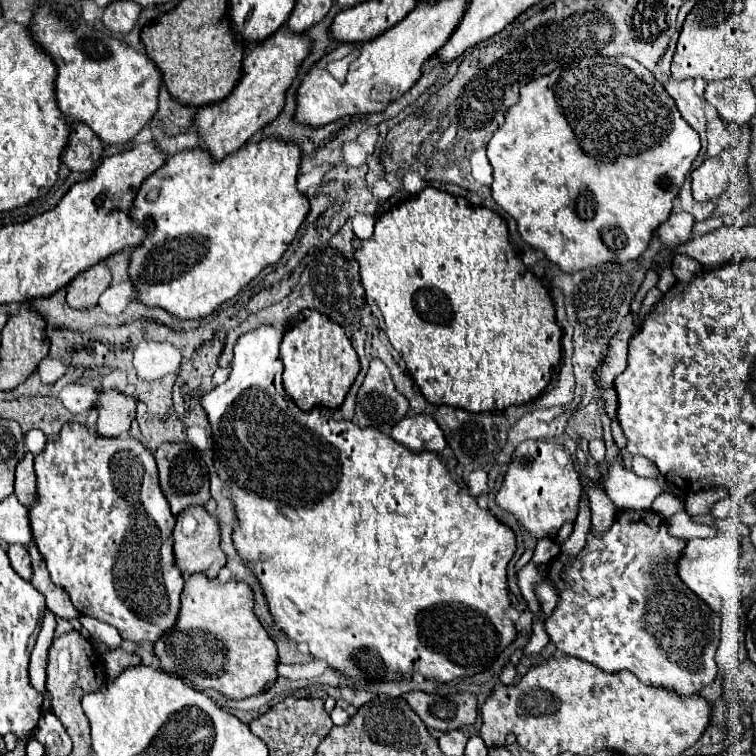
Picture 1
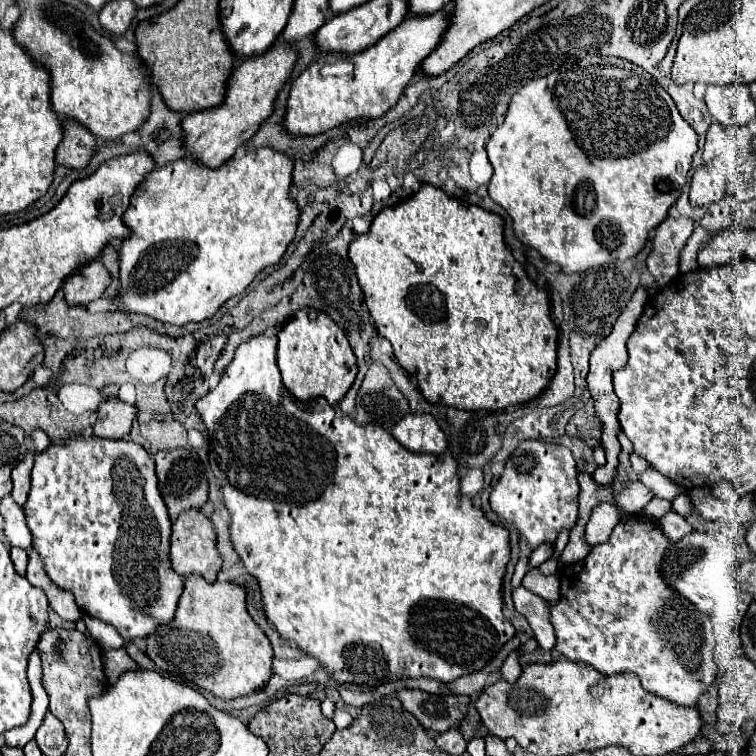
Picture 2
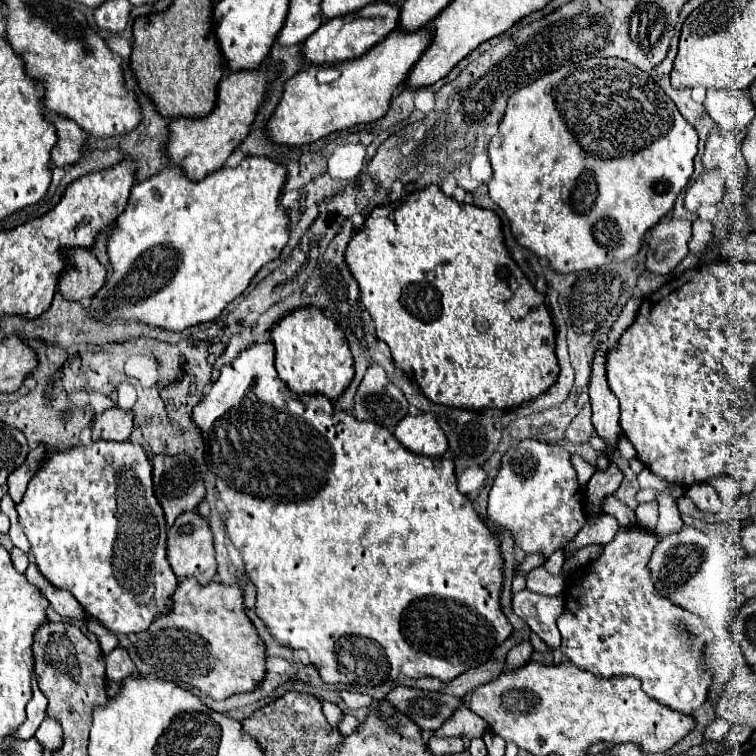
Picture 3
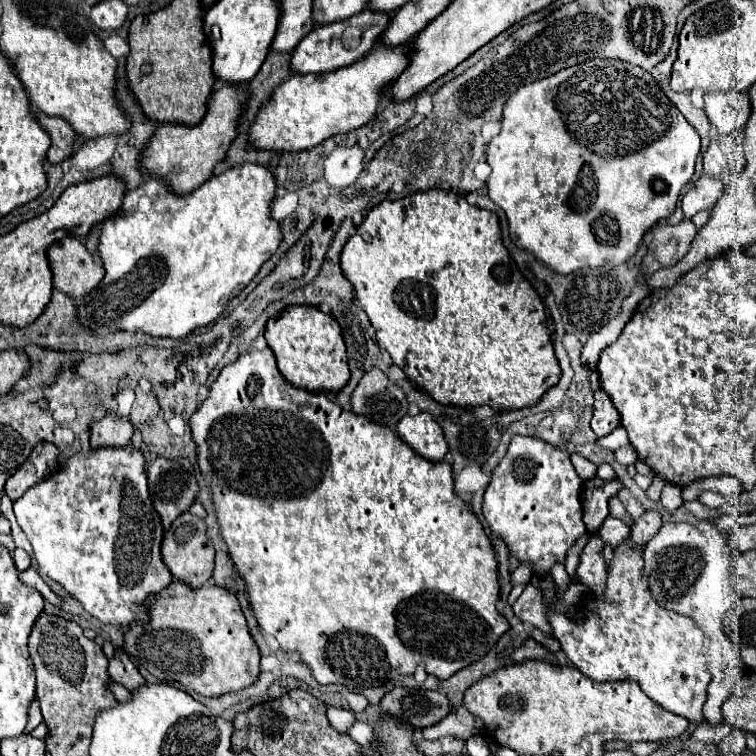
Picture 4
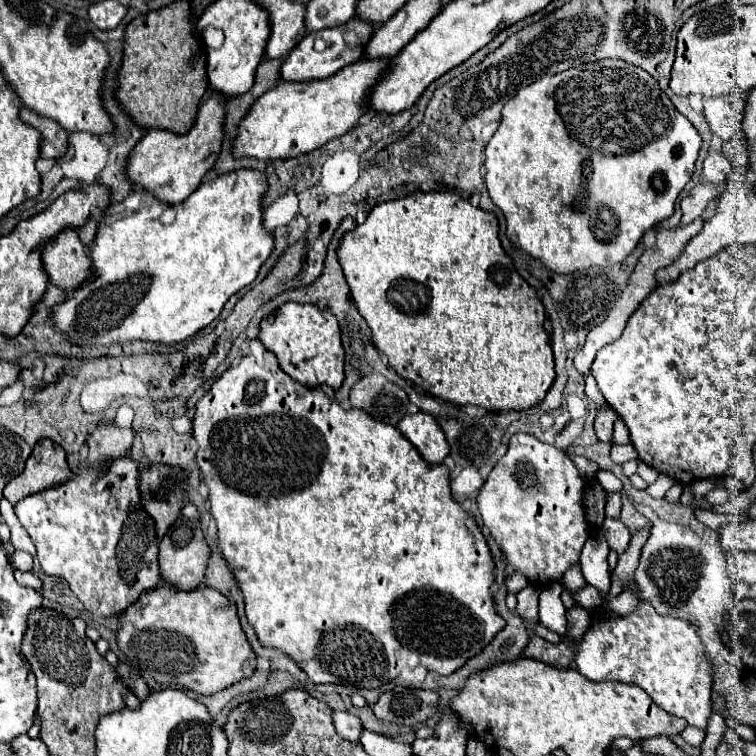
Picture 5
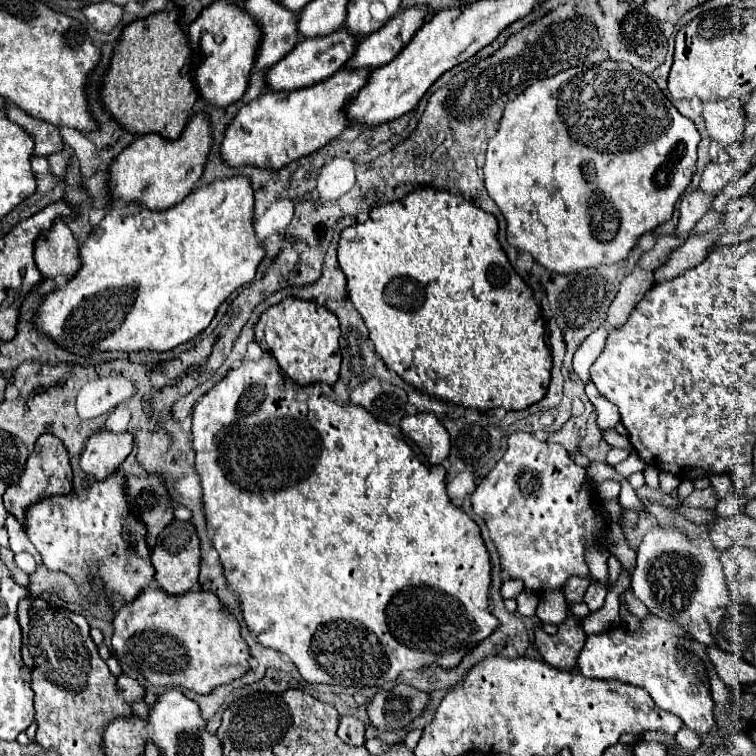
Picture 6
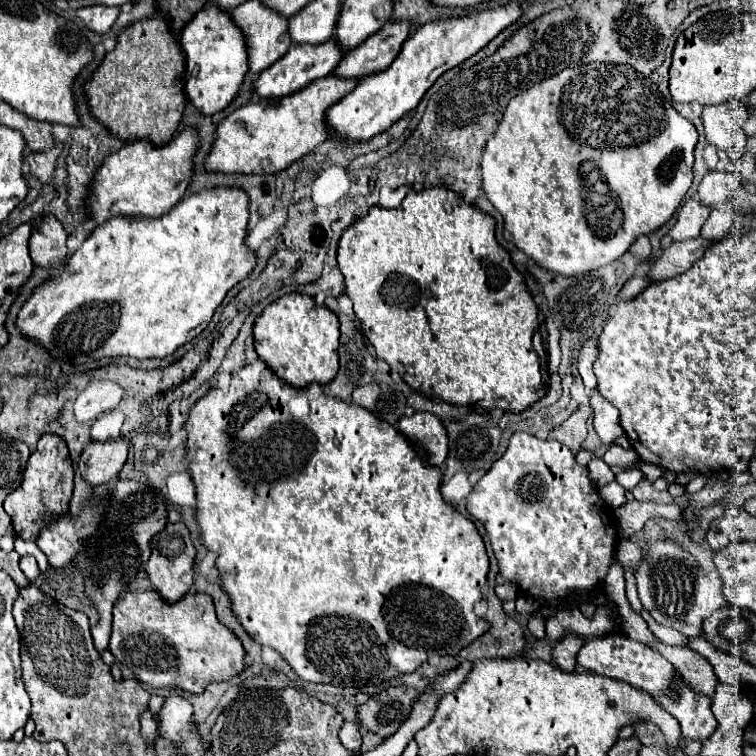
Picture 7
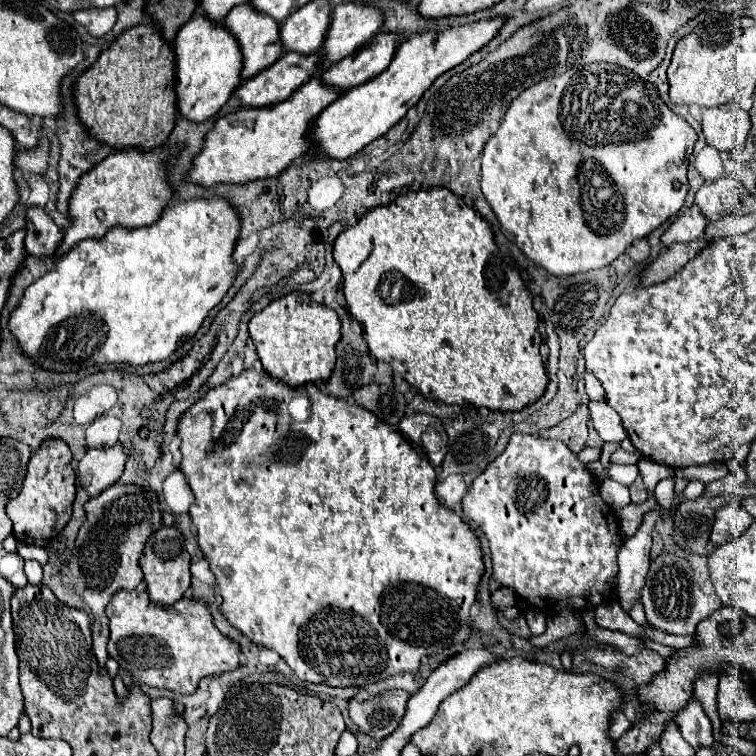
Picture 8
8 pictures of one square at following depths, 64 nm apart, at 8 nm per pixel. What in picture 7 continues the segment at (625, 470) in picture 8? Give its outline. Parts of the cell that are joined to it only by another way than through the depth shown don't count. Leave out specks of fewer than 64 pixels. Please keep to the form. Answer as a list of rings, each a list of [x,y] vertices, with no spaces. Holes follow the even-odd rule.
[[[628,468],[628,470],[622,470],[620,474],[616,474],[616,482],[622,484],[626,490],[632,490],[640,480],[642,480],[642,472],[638,468]]]

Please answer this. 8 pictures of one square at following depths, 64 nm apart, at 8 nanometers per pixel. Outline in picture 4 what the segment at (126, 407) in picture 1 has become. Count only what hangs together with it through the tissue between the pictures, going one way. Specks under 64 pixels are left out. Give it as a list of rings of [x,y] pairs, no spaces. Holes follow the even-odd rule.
[[[106,414],[102,420],[92,424],[90,430],[90,446],[92,450],[98,448],[124,448],[130,444],[132,438],[132,424],[120,420],[114,414]]]

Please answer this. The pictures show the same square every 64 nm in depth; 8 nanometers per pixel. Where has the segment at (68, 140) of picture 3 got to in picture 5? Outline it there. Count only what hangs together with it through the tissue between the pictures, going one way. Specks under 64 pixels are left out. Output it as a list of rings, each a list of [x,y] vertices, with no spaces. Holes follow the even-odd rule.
[[[20,108],[20,120],[36,128],[42,136],[40,140],[40,158],[60,158],[68,148],[68,132],[50,118],[38,116],[28,108]]]

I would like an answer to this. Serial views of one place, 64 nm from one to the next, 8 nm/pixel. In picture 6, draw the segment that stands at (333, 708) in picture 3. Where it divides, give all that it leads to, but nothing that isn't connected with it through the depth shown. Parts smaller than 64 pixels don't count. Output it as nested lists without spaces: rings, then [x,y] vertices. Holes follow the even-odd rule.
[[[342,716],[338,726],[338,738],[350,746],[362,746],[364,744],[364,724],[358,718]]]

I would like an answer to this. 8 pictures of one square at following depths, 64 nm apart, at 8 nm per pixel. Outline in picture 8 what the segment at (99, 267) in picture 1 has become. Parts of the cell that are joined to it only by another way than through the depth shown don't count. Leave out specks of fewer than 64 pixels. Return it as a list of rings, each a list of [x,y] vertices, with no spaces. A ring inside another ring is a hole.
[[[38,206],[30,208],[26,218],[28,218],[28,222],[26,222],[26,228],[24,228],[26,230],[24,244],[26,244],[28,254],[40,256],[40,258],[52,256],[56,246],[58,246],[58,242],[62,240],[62,230]]]

